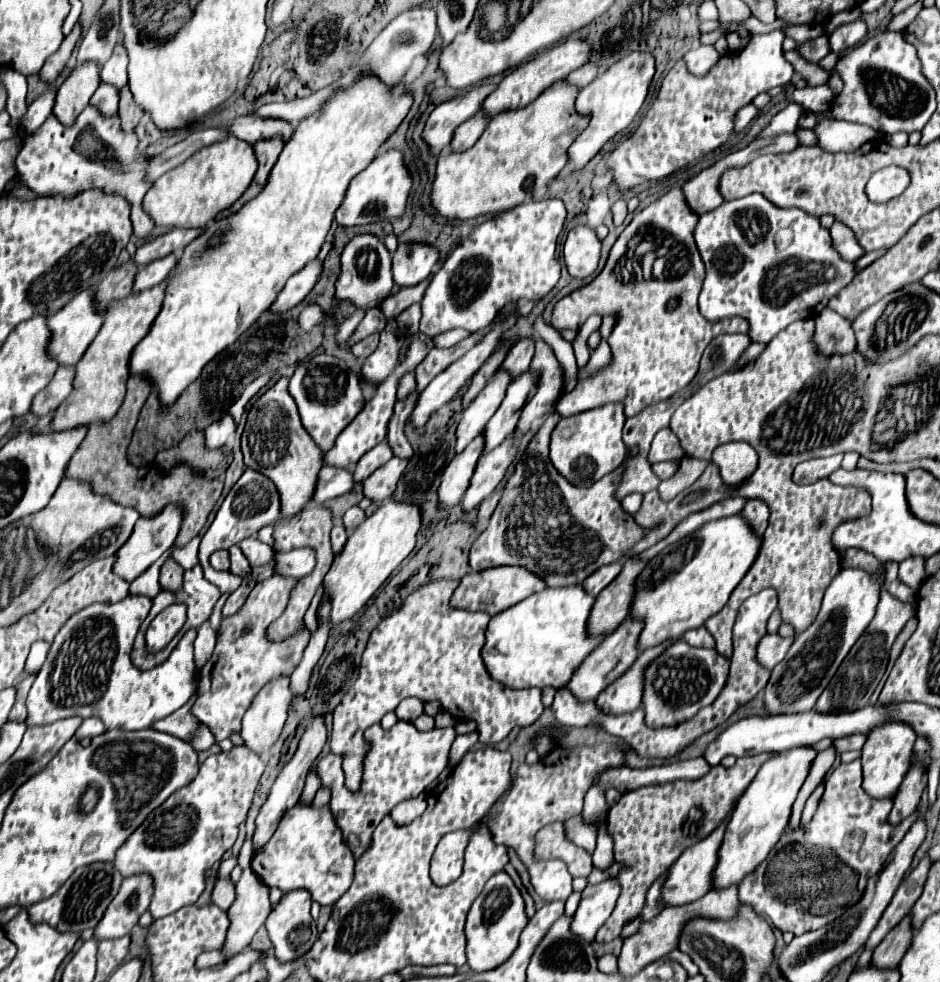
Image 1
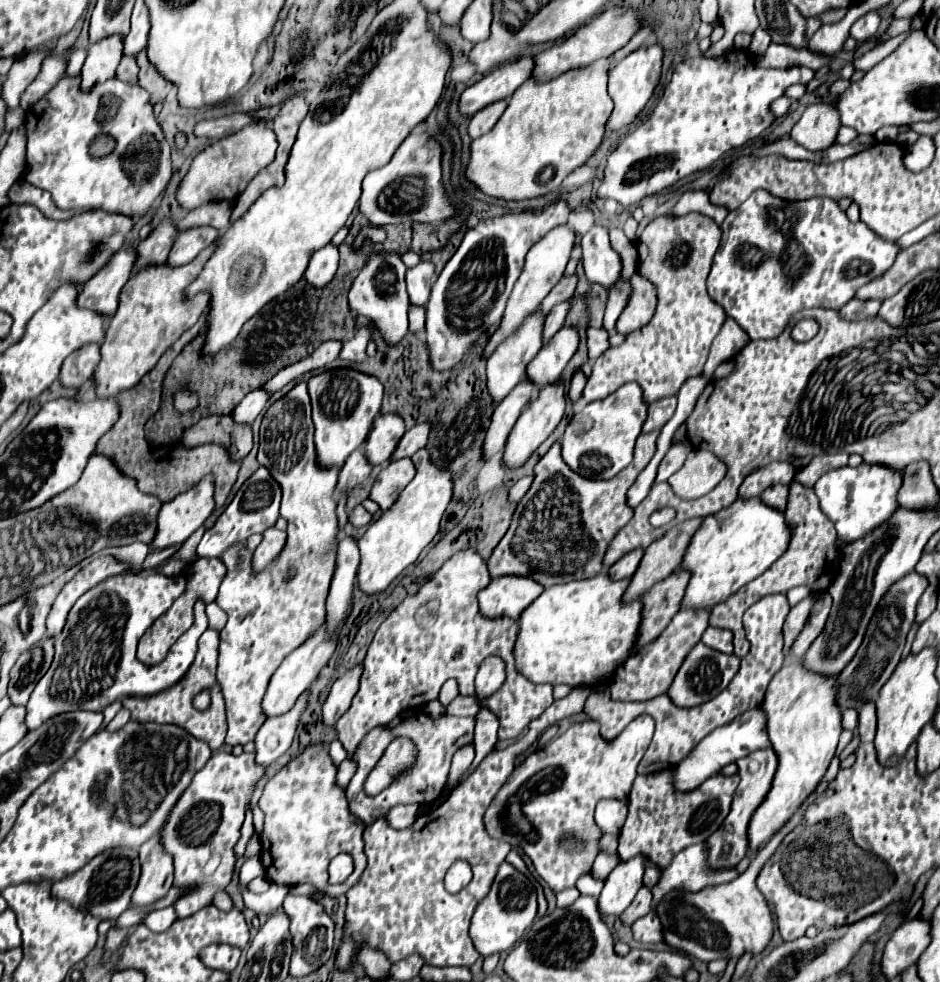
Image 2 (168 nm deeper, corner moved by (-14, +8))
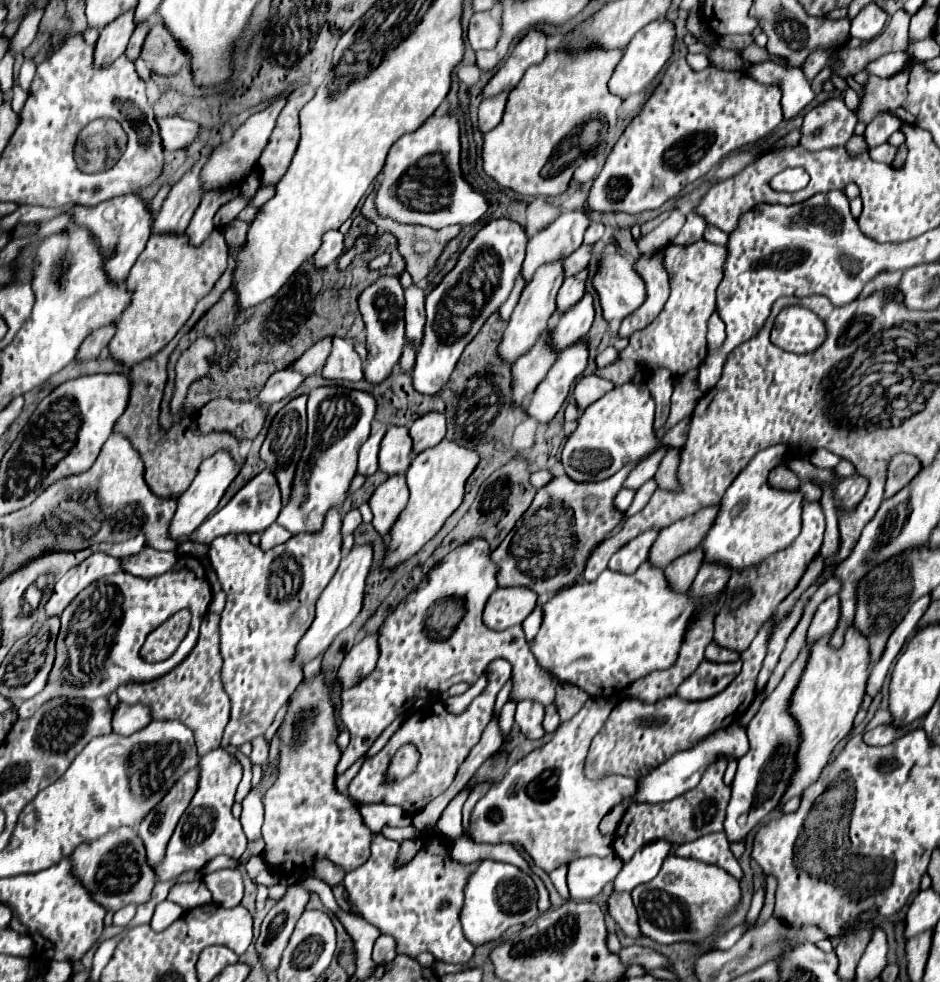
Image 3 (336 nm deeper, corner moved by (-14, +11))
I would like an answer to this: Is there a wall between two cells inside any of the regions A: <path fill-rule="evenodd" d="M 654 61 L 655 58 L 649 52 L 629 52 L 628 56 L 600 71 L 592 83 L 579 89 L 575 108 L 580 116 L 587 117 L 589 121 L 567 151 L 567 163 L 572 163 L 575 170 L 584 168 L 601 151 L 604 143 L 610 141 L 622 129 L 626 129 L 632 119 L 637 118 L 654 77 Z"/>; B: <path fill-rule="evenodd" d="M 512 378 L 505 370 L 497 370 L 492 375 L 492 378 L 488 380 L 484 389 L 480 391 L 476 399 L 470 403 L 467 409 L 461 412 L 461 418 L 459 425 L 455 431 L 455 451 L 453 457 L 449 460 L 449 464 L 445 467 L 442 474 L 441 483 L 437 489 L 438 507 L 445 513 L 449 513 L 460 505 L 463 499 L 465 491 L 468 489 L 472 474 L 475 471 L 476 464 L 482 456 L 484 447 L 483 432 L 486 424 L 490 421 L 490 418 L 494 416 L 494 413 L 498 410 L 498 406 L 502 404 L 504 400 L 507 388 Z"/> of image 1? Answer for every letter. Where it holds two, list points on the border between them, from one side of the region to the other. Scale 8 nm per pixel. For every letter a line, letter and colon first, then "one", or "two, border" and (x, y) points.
A: one
B: two, border (482, 434), (476, 436), (460, 452), (454, 455)

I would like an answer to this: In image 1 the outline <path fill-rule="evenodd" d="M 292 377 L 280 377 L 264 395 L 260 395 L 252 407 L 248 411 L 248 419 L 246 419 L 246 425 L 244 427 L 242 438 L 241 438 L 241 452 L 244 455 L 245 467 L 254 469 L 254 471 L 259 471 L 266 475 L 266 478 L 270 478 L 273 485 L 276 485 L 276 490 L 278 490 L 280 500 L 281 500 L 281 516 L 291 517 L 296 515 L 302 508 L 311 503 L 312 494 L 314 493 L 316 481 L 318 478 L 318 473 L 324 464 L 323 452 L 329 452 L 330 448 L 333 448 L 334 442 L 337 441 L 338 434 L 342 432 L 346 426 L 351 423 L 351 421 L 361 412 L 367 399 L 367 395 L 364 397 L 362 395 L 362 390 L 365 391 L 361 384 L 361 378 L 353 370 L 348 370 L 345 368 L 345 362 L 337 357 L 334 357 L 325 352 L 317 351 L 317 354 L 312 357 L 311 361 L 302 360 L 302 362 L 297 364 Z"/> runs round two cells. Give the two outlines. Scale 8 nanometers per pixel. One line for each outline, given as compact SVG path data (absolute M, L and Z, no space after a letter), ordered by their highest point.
M317 351L311 361L302 360L298 363L295 370L289 379L288 392L296 403L301 423L306 432L312 436L315 445L318 445L321 451L329 452L329 449L333 448L334 442L337 441L338 434L351 423L364 407L367 395L365 397L362 395L362 390L365 391L365 389L362 387L361 378L355 371L346 369L343 360L320 351Z
M280 377L248 411L241 438L245 467L270 478L281 500L281 516L291 517L311 503L318 473L324 464L323 451L301 423L299 410L288 392L289 378Z

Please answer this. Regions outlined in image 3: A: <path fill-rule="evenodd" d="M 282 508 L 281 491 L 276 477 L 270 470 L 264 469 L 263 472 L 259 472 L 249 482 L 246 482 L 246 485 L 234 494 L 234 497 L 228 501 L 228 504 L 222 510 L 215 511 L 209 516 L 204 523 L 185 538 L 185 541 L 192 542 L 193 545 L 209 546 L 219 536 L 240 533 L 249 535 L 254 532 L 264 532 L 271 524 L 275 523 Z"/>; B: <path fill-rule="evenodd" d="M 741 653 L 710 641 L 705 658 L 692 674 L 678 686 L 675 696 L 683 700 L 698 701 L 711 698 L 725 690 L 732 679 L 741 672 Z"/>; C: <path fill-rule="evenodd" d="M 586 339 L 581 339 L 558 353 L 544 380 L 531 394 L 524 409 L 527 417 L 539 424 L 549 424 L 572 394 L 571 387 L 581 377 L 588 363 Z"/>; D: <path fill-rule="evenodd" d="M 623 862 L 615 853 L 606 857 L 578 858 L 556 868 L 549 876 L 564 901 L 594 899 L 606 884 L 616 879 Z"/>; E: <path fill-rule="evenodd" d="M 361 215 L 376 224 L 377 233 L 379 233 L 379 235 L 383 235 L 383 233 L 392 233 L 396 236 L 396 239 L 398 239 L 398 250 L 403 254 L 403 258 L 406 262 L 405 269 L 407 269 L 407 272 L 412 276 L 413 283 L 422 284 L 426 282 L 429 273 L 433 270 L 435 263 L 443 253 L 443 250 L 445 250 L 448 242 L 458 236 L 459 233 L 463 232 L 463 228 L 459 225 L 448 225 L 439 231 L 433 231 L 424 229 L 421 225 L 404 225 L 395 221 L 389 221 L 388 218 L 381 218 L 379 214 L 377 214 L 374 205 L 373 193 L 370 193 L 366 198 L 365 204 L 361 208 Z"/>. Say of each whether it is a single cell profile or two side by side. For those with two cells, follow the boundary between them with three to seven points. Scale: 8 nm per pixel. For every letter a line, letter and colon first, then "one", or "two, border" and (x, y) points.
A: one
B: two, border (705, 658), (712, 661), (738, 659)
C: one
D: two, border (567, 865), (566, 881), (571, 898)
E: one

